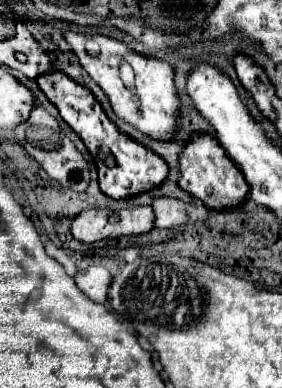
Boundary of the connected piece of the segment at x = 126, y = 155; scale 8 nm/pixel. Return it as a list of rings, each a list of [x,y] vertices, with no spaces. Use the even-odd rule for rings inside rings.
[[[52,70],[52,72],[38,76],[36,84],[46,94],[46,98],[58,108],[62,120],[86,144],[86,148],[92,154],[96,168],[98,168],[100,190],[106,196],[116,198],[116,200],[126,198],[126,196],[132,196],[138,192],[146,192],[146,190],[158,186],[166,178],[168,164],[160,156],[156,156],[150,148],[136,144],[136,140],[132,140],[130,136],[120,132],[118,126],[106,116],[106,112],[100,106],[100,102],[96,100],[96,96],[92,96],[92,92],[88,92],[82,84],[76,84],[72,78],[68,78],[60,70]]]

